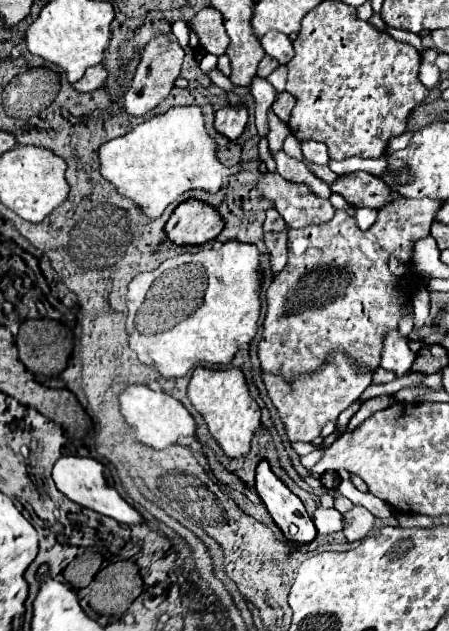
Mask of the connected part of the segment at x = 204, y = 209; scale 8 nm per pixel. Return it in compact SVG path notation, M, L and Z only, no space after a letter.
M188 199L176 207L166 223L168 237L178 245L200 245L214 239L224 229L224 217L216 213L216 207Z

